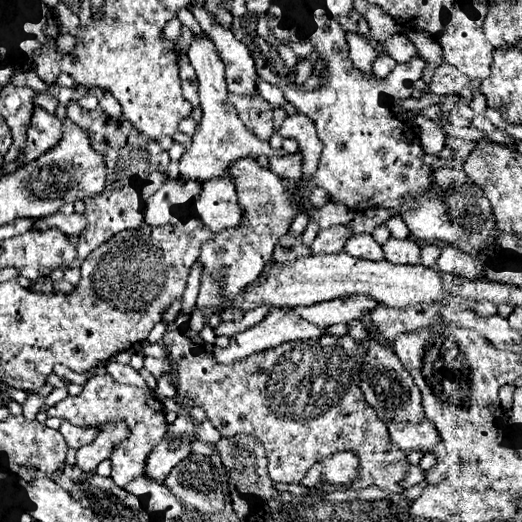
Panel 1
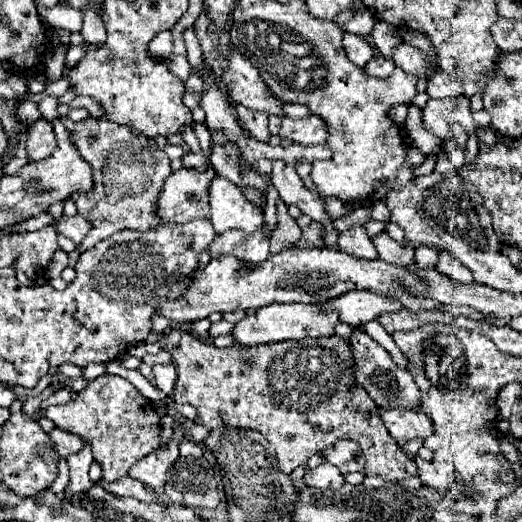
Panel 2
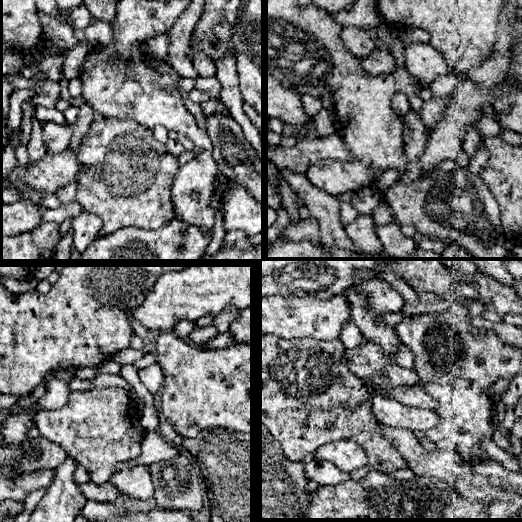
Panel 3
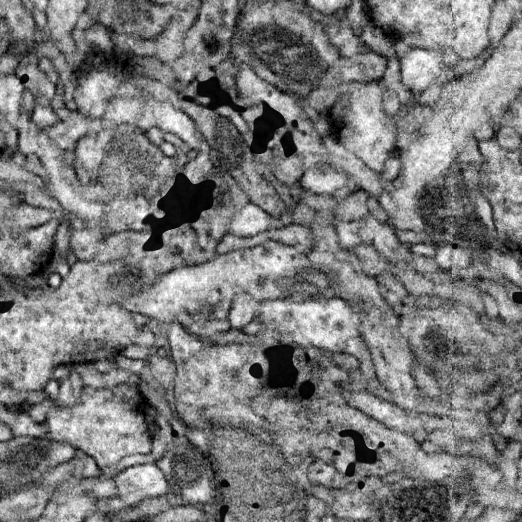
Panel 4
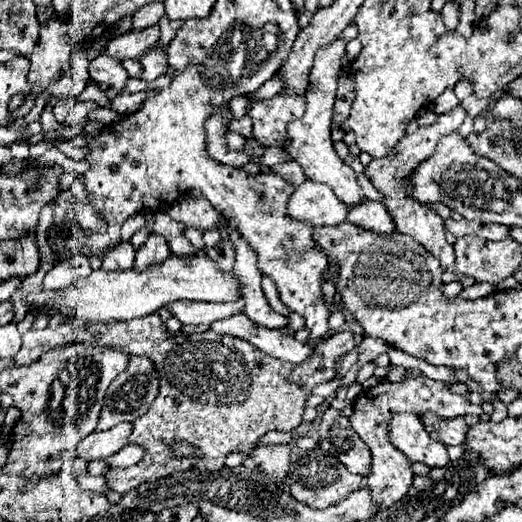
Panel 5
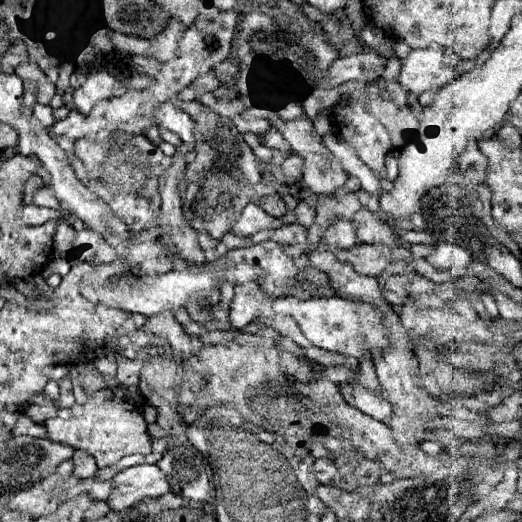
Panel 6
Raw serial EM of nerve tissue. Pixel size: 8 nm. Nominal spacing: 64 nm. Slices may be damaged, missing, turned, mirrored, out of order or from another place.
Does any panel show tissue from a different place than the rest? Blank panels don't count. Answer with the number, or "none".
none

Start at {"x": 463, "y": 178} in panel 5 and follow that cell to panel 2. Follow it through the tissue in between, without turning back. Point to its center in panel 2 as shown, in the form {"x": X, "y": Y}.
{"x": 29, "y": 192}

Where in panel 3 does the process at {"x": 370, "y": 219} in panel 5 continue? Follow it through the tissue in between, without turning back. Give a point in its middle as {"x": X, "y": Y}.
{"x": 195, "y": 183}

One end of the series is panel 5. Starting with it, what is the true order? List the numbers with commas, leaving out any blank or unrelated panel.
5, 1, 2, 3, 4, 6

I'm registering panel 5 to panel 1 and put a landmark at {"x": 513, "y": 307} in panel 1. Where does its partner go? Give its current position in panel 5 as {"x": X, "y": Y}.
{"x": 14, "y": 322}

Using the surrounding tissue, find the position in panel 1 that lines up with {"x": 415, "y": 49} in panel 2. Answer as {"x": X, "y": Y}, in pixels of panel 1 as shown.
{"x": 412, "y": 46}

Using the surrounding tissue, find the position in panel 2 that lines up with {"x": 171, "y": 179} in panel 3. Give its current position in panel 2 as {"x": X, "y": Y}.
{"x": 168, "y": 182}

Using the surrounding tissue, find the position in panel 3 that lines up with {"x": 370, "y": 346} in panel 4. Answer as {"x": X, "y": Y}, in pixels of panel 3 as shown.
{"x": 371, "y": 342}

